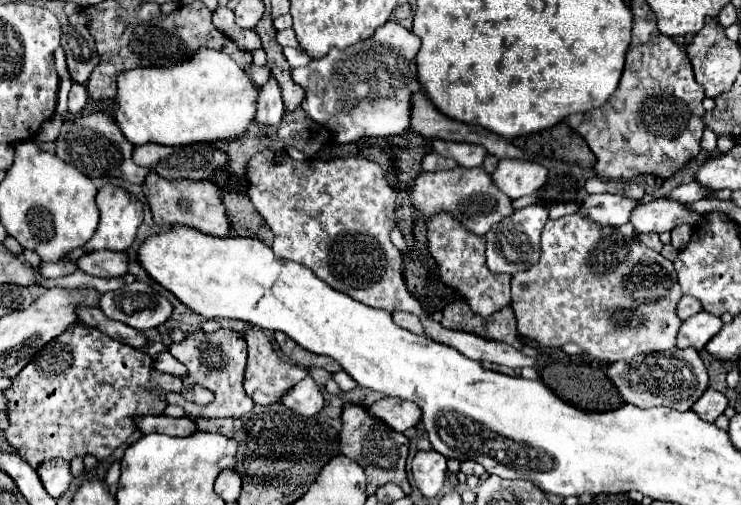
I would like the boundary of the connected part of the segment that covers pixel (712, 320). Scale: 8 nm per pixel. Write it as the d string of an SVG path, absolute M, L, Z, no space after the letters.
M701 311L691 319L683 321L683 327L679 331L679 347L695 347L697 351L701 351L707 341L721 331L721 327L723 321L717 315Z

